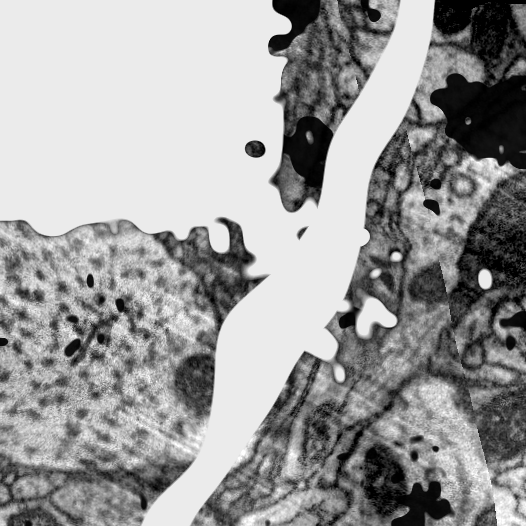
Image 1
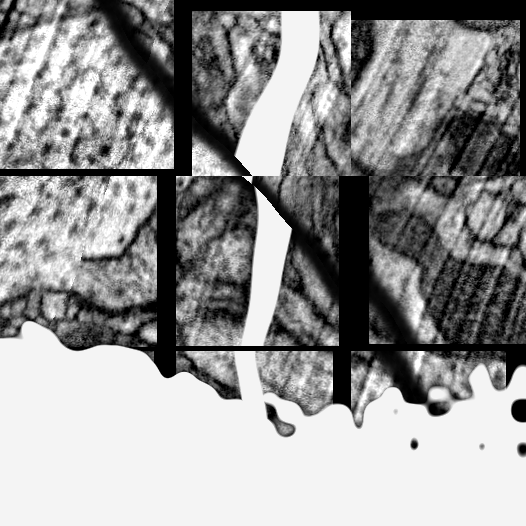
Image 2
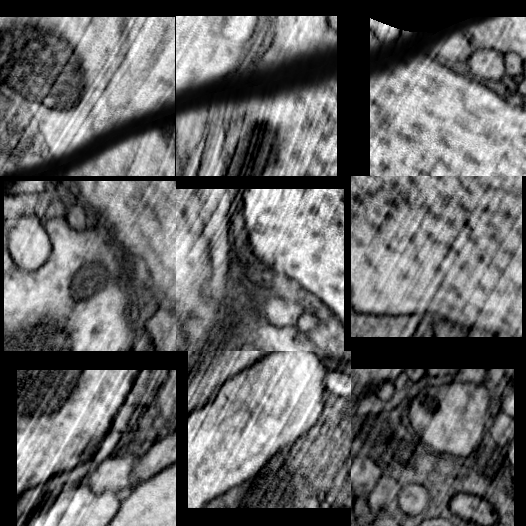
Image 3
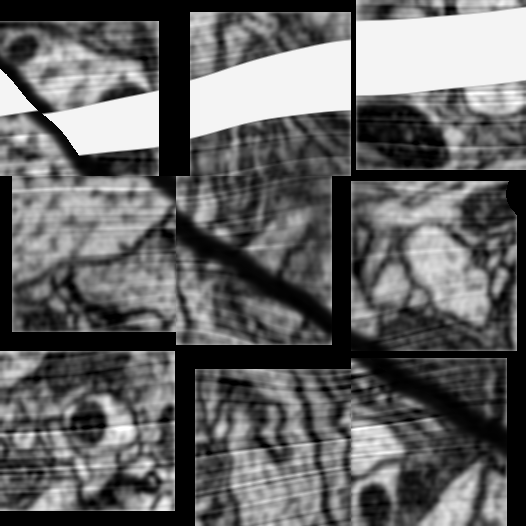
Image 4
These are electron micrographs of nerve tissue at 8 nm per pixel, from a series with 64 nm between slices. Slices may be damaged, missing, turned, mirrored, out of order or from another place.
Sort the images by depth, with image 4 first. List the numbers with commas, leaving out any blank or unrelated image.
4, 1, 2, 3

